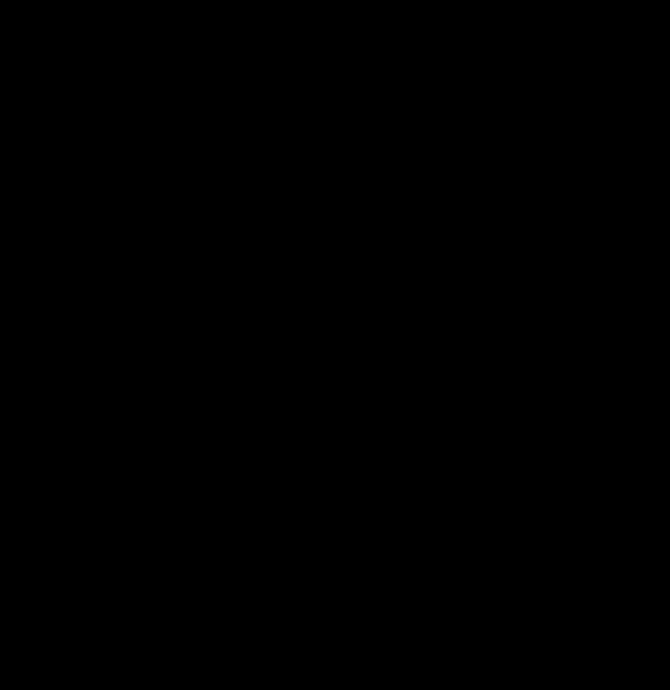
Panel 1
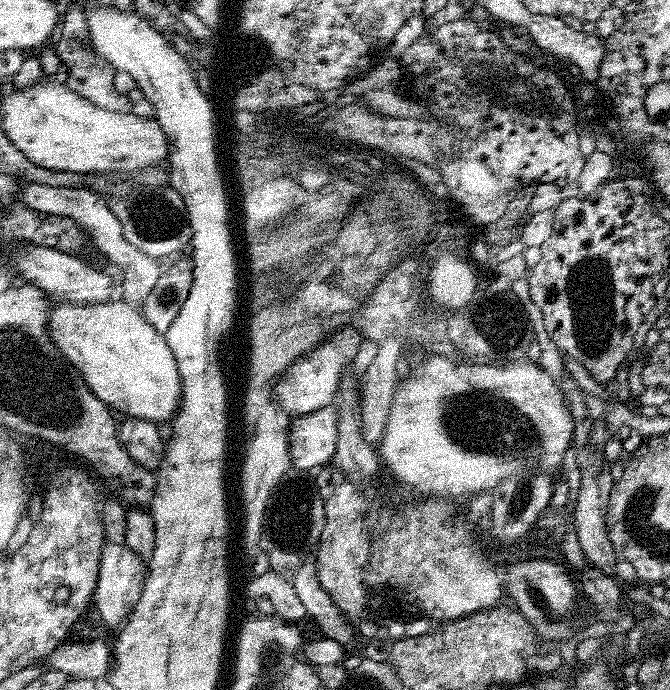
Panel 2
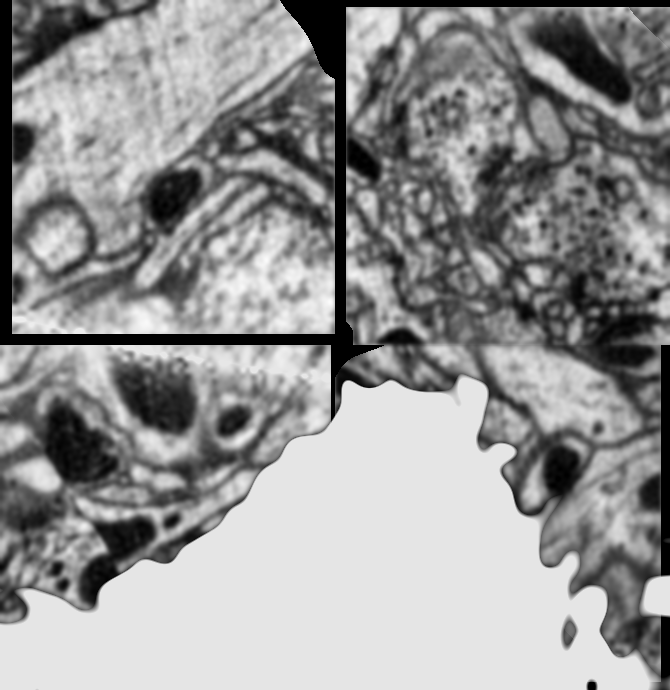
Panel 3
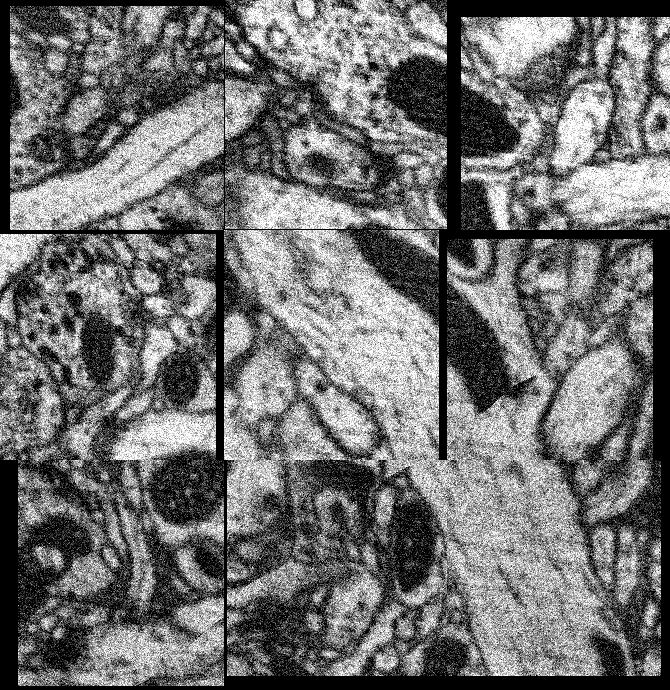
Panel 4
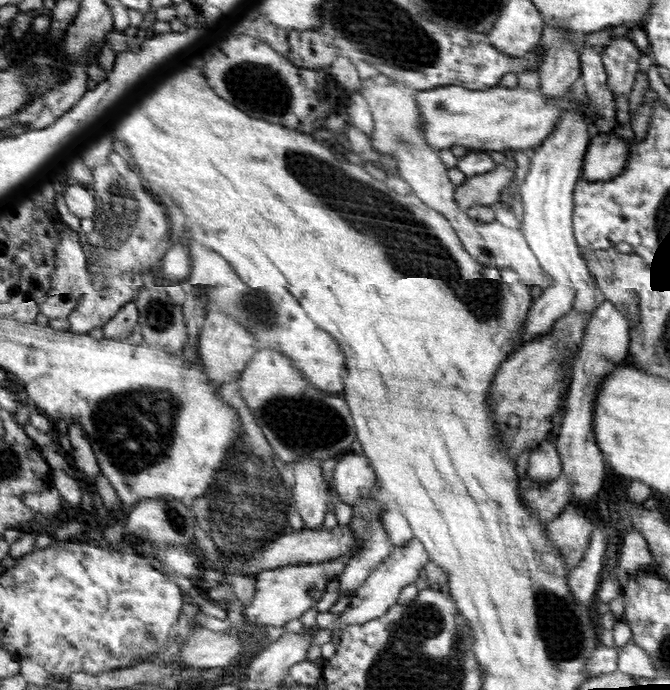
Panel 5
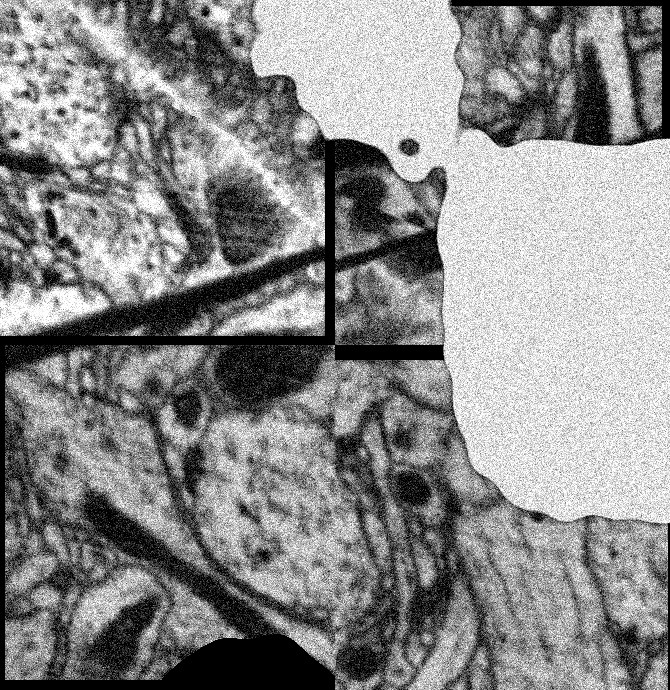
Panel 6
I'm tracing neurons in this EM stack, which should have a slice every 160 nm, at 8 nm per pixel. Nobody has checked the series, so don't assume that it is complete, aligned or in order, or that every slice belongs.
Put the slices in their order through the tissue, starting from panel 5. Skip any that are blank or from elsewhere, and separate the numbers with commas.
5, 4, 2, 3, 6

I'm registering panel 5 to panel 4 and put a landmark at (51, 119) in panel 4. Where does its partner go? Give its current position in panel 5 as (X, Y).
(13, 81)

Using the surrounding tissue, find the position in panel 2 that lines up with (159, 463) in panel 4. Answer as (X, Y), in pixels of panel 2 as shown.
(558, 423)

